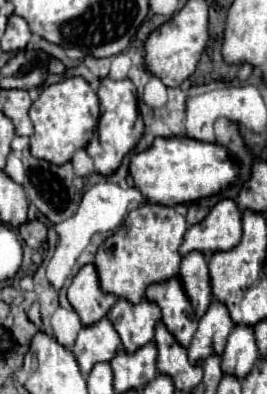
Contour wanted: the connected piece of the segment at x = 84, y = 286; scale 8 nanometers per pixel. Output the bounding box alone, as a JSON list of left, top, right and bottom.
[68,264,116,324]

